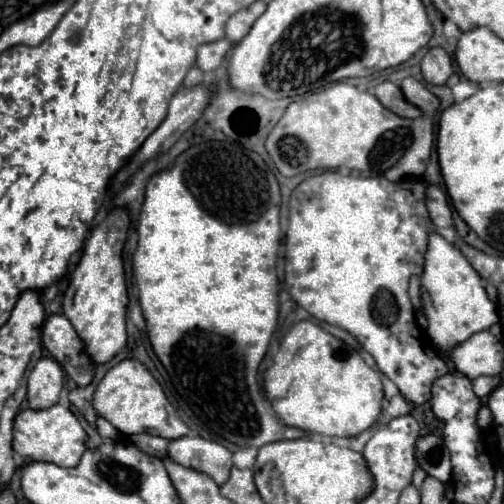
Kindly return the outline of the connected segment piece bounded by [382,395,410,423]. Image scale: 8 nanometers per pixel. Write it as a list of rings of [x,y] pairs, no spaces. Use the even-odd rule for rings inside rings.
[[[398,395],[398,397],[392,397],[392,399],[390,399],[390,403],[386,405],[386,409],[382,411],[382,415],[384,415],[384,421],[386,421],[386,423],[388,423],[390,419],[394,419],[394,417],[408,415],[408,413],[410,413],[408,401],[406,401],[402,395]]]

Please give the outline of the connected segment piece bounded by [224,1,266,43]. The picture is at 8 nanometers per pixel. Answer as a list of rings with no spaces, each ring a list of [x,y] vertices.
[[[254,1],[250,7],[234,13],[228,21],[226,21],[226,39],[230,39],[232,43],[238,43],[252,27],[252,23],[266,11],[266,3],[264,1]]]

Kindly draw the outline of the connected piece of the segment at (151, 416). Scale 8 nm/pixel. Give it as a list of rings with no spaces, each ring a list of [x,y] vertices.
[[[124,359],[104,375],[94,393],[94,409],[100,417],[110,421],[126,435],[148,433],[160,435],[164,439],[180,439],[188,433],[188,427],[178,419],[176,409],[166,399],[160,383],[136,359]]]

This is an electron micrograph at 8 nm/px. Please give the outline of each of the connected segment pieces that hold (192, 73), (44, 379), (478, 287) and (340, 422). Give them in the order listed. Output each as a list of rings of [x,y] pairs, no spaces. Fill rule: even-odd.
[[[192,67],[188,71],[188,75],[184,77],[184,87],[196,87],[196,85],[204,85],[204,73],[198,67]]]
[[[42,357],[28,377],[28,405],[42,411],[58,403],[62,391],[62,369],[50,357]]]
[[[432,233],[428,239],[426,263],[422,273],[422,295],[424,295],[424,313],[428,317],[428,335],[444,353],[456,345],[470,339],[474,333],[490,329],[498,323],[496,303],[488,299],[486,289],[482,287],[480,275],[472,269],[466,257],[444,237]]]
[[[312,321],[296,323],[290,329],[290,333],[284,337],[272,367],[264,373],[264,389],[282,423],[290,427],[298,427],[302,431],[328,435],[328,437],[360,435],[378,419],[382,411],[382,401],[384,401],[384,387],[382,387],[380,373],[366,365],[358,349],[326,333]]]

